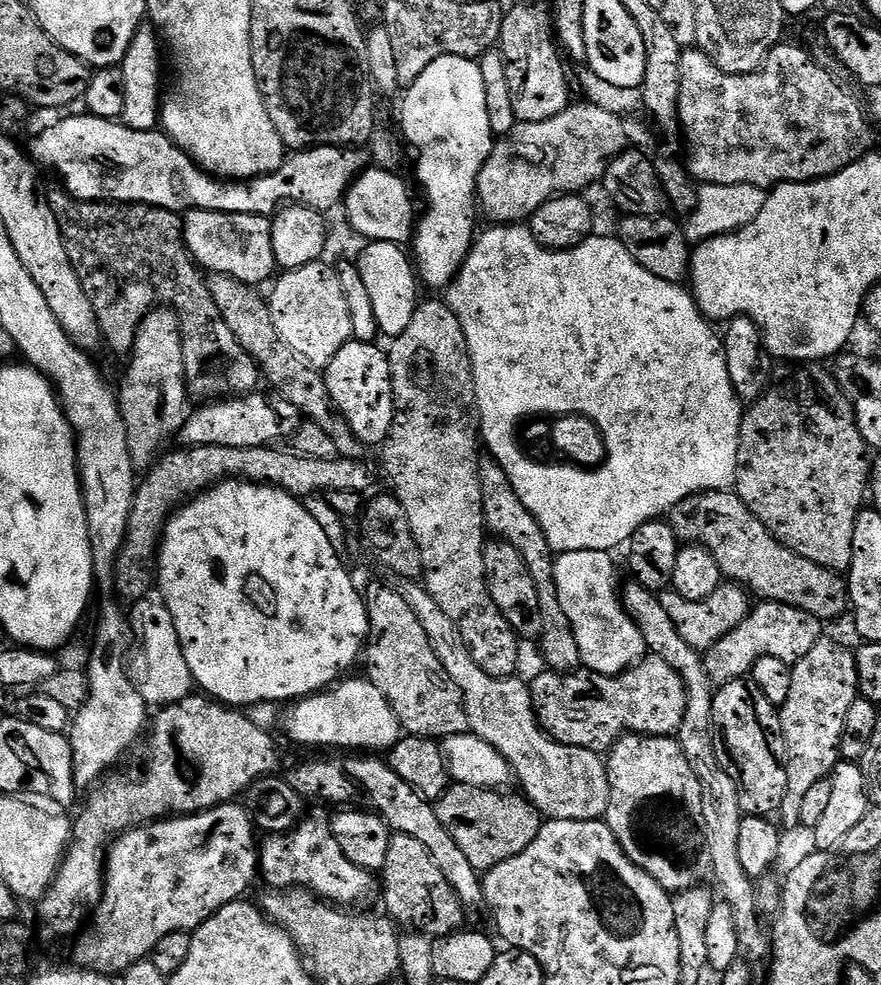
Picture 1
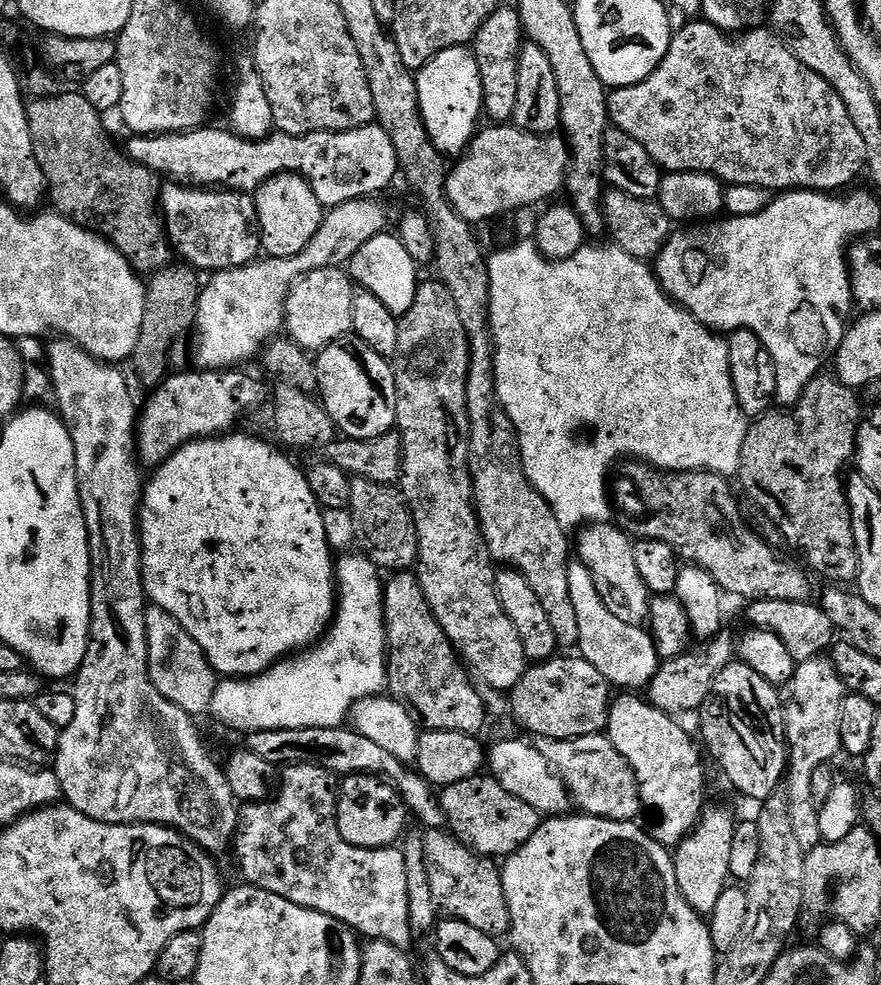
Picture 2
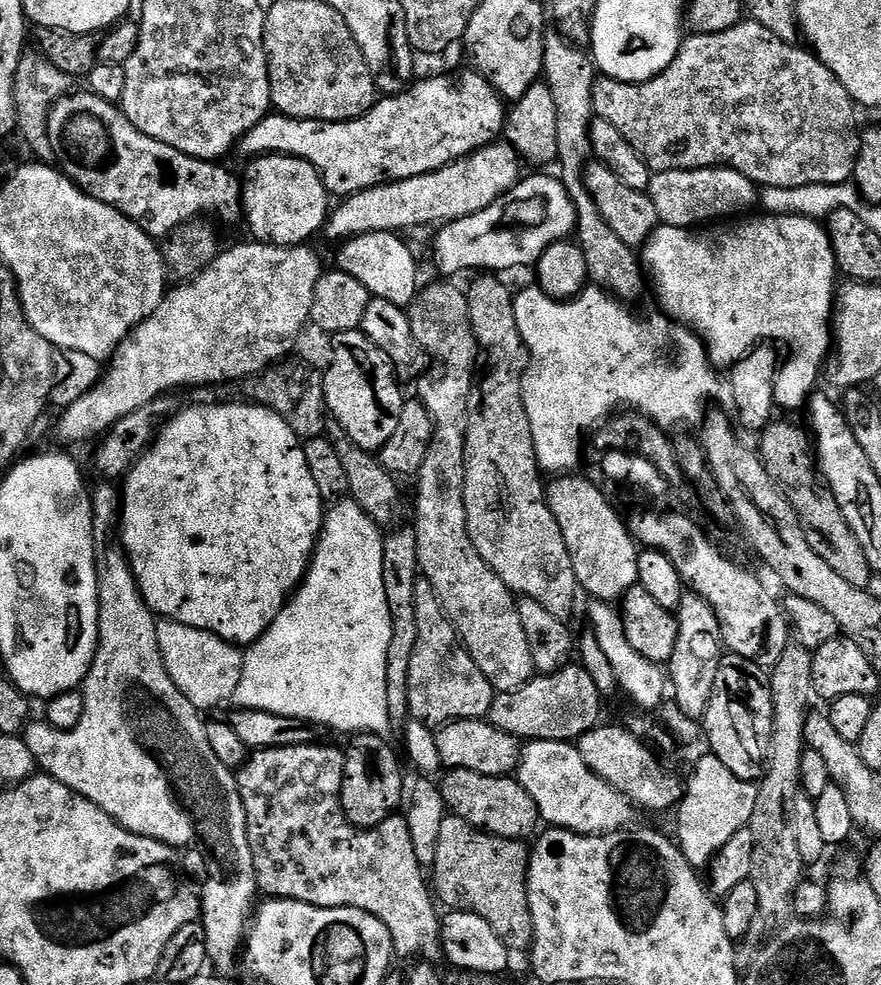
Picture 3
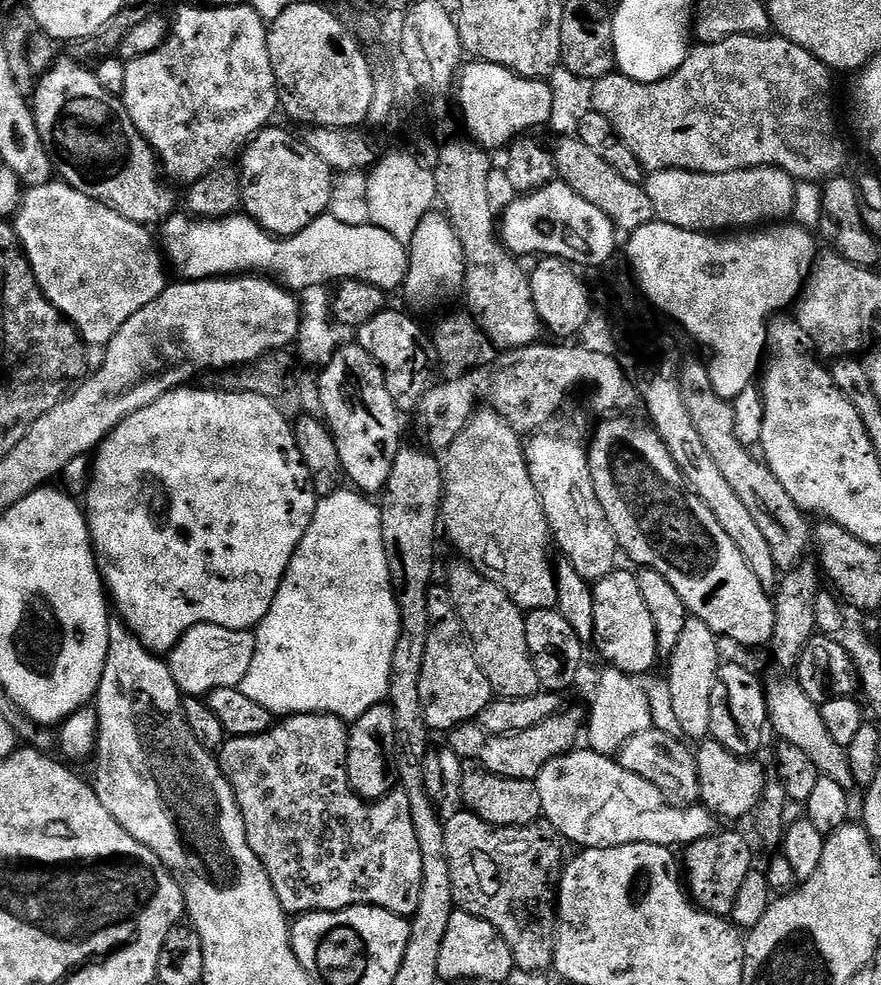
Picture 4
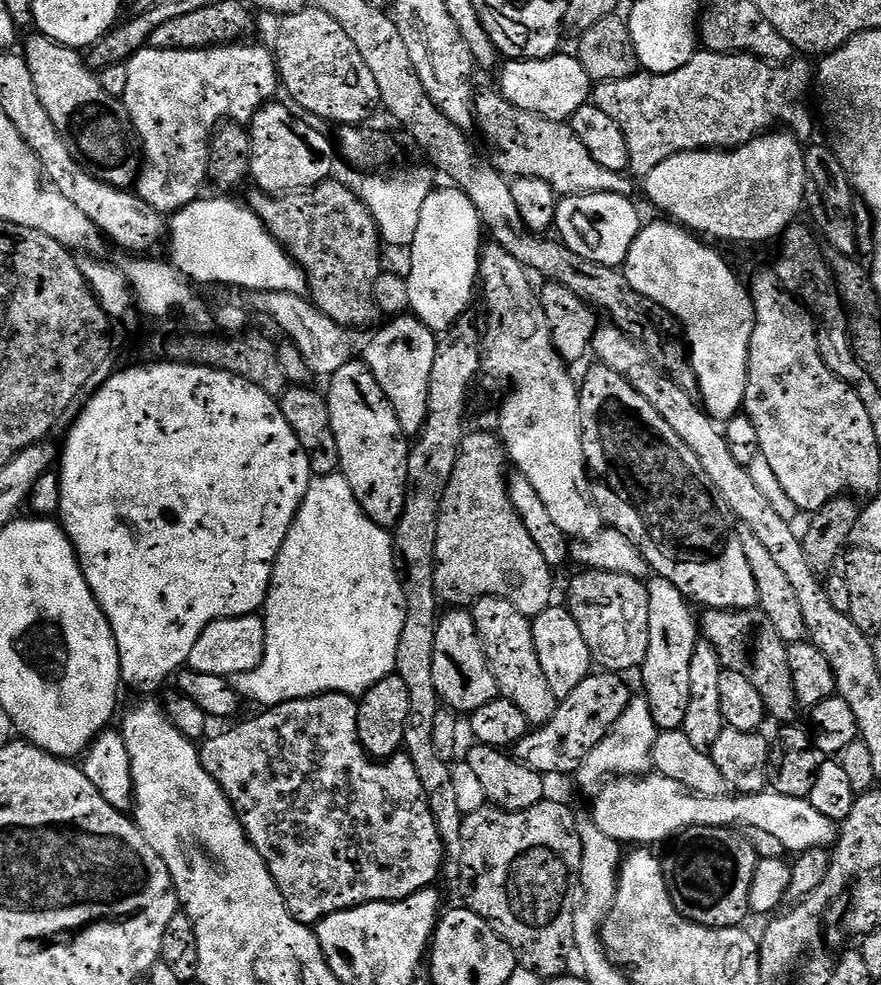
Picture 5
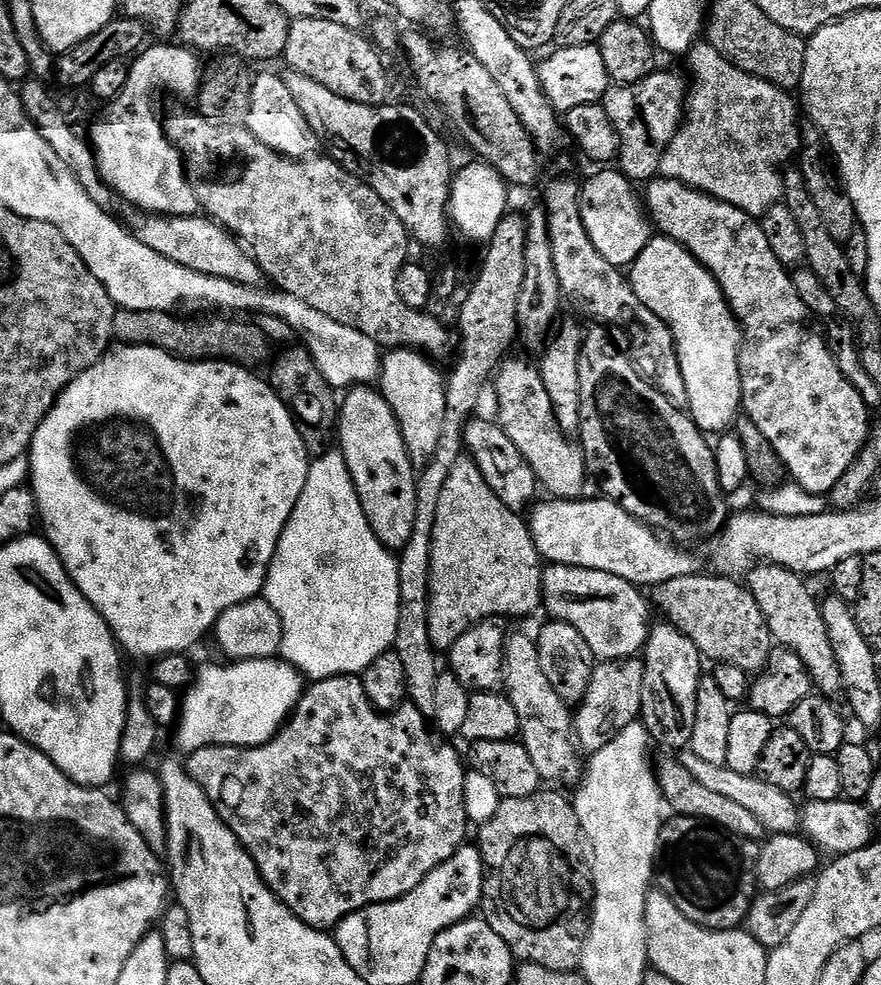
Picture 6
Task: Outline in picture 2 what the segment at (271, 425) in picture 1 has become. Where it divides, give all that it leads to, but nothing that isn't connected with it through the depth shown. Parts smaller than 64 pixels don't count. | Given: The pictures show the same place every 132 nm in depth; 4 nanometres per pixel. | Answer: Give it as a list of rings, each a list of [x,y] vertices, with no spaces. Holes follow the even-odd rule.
[[[191,370],[185,376],[169,375],[164,383],[151,393],[152,398],[139,409],[136,421],[136,454],[141,469],[155,470],[182,446],[195,440],[210,440],[233,431],[232,428],[251,408],[264,400],[264,388],[244,370]]]

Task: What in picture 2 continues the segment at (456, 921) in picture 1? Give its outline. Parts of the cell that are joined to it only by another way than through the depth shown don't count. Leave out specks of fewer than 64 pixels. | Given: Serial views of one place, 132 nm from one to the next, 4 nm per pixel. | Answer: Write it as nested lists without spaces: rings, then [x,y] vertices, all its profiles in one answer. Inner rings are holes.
[[[444,830],[425,831],[423,840],[430,894],[437,909],[445,917],[466,922],[474,926],[474,930],[482,930],[487,936],[503,937],[503,932],[505,935],[511,929],[512,923],[497,861],[479,856]]]

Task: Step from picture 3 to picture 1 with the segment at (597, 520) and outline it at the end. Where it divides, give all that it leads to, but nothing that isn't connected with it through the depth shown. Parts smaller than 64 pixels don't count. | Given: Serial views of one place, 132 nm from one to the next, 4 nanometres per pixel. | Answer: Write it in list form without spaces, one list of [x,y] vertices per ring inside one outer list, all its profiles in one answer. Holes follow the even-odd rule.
[[[629,582],[623,585],[622,599],[625,610],[642,634],[645,649],[651,655],[662,658],[662,662],[666,662],[666,666],[670,666],[670,670],[674,670],[678,678],[682,678],[686,690],[686,714],[682,714],[678,739],[682,754],[686,754],[686,762],[690,762],[690,770],[694,770],[702,786],[702,818],[706,822],[706,842],[712,863],[710,872],[713,877],[716,875],[715,887],[718,889],[719,899],[728,904],[730,910],[734,910],[734,926],[738,928],[738,942],[743,959],[748,962],[767,961],[770,956],[770,936],[766,928],[764,932],[760,912],[756,909],[758,888],[753,877],[742,870],[742,862],[738,859],[738,826],[742,819],[740,795],[734,782],[718,762],[718,754],[714,750],[714,683],[708,677],[709,665],[705,657],[695,652],[690,642],[684,641],[682,634],[678,634],[674,621],[667,616],[666,610],[662,610],[657,593],[641,584]]]

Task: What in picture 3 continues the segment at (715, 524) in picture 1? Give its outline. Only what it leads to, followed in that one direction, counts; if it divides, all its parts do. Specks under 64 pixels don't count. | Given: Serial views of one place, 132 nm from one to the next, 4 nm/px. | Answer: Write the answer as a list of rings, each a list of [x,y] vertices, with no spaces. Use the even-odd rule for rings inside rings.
[[[631,410],[615,413],[609,417],[598,429],[593,431],[592,444],[583,449],[582,462],[587,474],[586,478],[594,485],[599,485],[605,481],[603,472],[603,459],[611,450],[623,450],[636,453],[654,464],[660,470],[661,474],[668,480],[669,485],[683,485],[685,483],[684,471],[678,466],[676,449],[673,441],[663,429],[657,427],[648,416],[635,413]]]

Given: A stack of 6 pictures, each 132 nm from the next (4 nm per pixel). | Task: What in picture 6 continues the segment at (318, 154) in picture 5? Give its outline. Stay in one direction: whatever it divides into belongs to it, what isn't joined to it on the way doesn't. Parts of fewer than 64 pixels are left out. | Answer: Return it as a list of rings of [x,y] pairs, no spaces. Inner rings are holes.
[[[264,72],[252,80],[246,126],[254,138],[262,142],[262,146],[270,146],[270,150],[280,156],[287,156],[289,160],[307,160],[321,147],[320,139],[314,134],[310,122],[306,122],[306,114],[298,110],[298,102],[294,102],[283,75],[280,74],[275,76],[272,72]]]

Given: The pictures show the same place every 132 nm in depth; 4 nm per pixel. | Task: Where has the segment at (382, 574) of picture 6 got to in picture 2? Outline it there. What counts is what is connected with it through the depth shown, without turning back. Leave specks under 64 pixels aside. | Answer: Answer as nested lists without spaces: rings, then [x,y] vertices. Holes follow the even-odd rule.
[[[363,554],[348,556],[344,561],[337,563],[334,568],[334,579],[338,585],[338,603],[334,613],[334,619],[330,627],[325,631],[322,639],[311,645],[307,649],[308,656],[301,655],[301,660],[293,659],[291,662],[281,663],[279,666],[273,666],[264,673],[263,676],[255,678],[228,678],[223,682],[217,683],[216,693],[212,699],[210,716],[213,716],[220,724],[225,724],[232,732],[244,732],[251,734],[253,732],[265,732],[266,730],[302,730],[303,728],[338,728],[345,723],[346,717],[351,713],[352,707],[363,699],[379,697],[385,691],[388,683],[388,665],[386,663],[386,641],[384,638],[384,584],[382,583],[381,573],[375,564]]]

